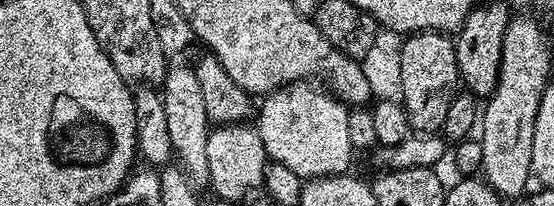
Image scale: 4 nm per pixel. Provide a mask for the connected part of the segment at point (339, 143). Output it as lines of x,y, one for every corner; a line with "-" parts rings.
313,82
286,84
276,92
268,93
265,100
260,101
259,115
255,120
257,133
263,138
266,157
277,164
287,166
287,170
295,170
302,181
319,179
322,176
340,176
350,171
349,163
355,157
348,130
348,114
350,109
342,104
332,92

